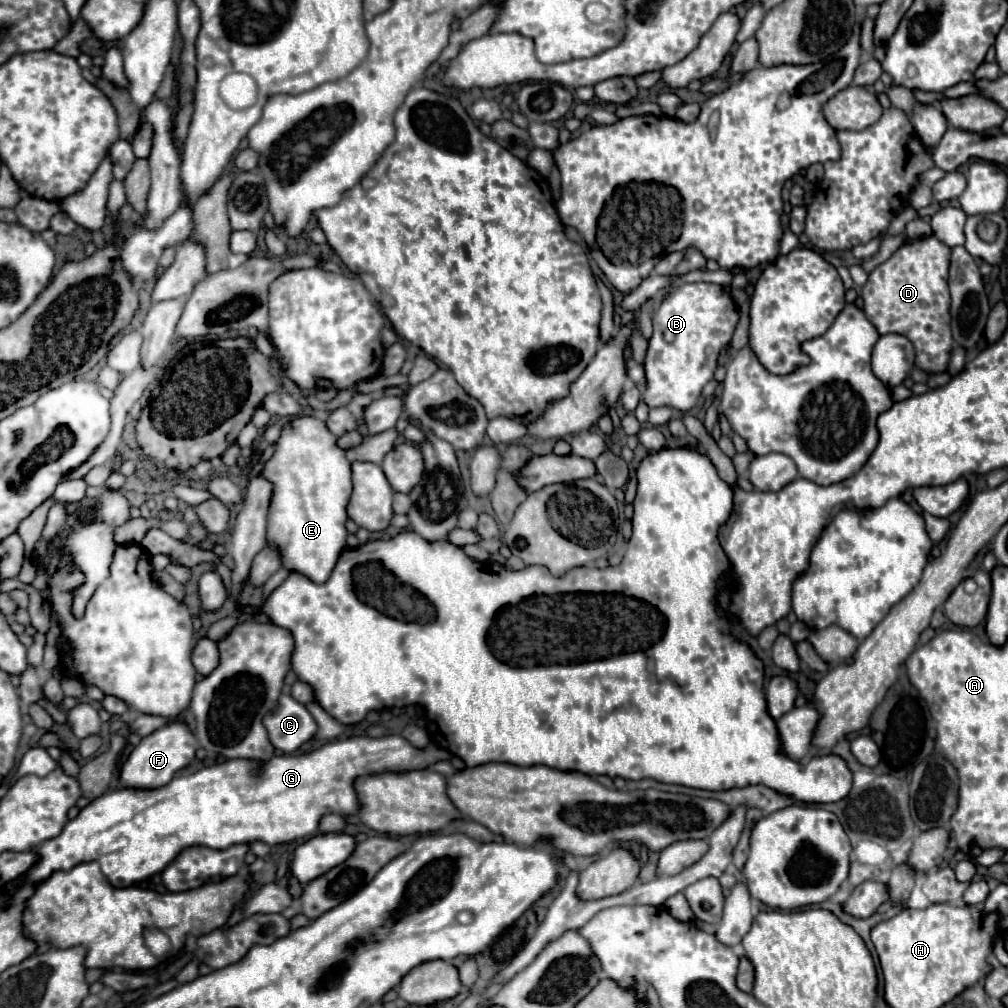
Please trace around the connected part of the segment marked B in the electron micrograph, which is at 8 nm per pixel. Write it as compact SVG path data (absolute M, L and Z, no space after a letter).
M695 282L673 288L653 316L653 336L645 354L647 388L643 402L649 408L671 406L687 412L695 406L703 386L713 378L717 356L731 342L739 312L725 286Z

